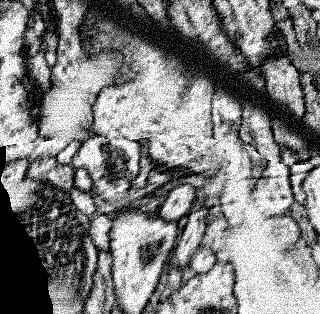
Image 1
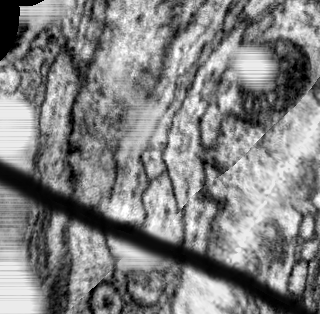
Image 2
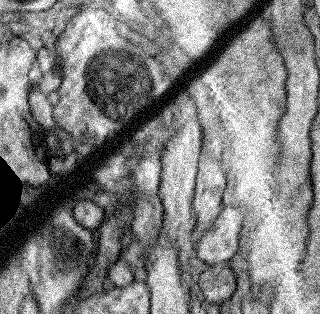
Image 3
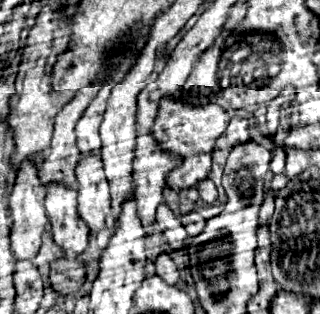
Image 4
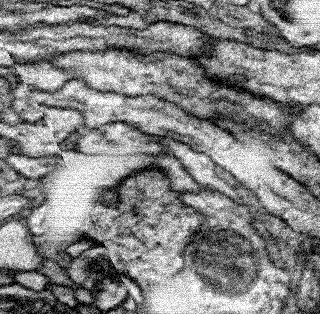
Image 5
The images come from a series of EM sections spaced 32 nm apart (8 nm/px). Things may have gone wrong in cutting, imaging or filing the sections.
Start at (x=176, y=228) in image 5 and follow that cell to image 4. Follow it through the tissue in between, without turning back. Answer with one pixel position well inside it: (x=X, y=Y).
(x=191, y=131)

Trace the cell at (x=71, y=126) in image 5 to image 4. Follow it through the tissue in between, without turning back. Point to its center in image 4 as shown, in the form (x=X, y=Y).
(x=70, y=234)

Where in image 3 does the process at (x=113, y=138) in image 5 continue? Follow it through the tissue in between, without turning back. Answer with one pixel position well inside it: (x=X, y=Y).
(x=211, y=179)

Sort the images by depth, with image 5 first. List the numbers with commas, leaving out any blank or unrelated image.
5, 1, 3, 2, 4

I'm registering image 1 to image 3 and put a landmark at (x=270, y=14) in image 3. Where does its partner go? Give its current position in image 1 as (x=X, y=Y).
(x=235, y=24)

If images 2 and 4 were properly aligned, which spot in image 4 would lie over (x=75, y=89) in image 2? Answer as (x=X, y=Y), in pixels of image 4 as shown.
(x=53, y=55)

